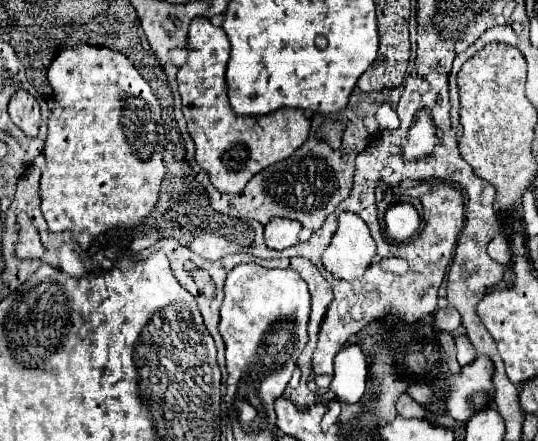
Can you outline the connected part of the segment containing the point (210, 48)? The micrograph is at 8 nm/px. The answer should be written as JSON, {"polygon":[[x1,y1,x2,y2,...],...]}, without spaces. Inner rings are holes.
{"polygon":[[195,18,191,22,187,50,189,58,177,72,177,84,187,128,197,148,195,160,219,192,237,194,257,172,289,158,307,140,309,120,299,108,283,108,265,116,237,116,229,106,225,88,229,40,223,28,213,26,207,18]]}

